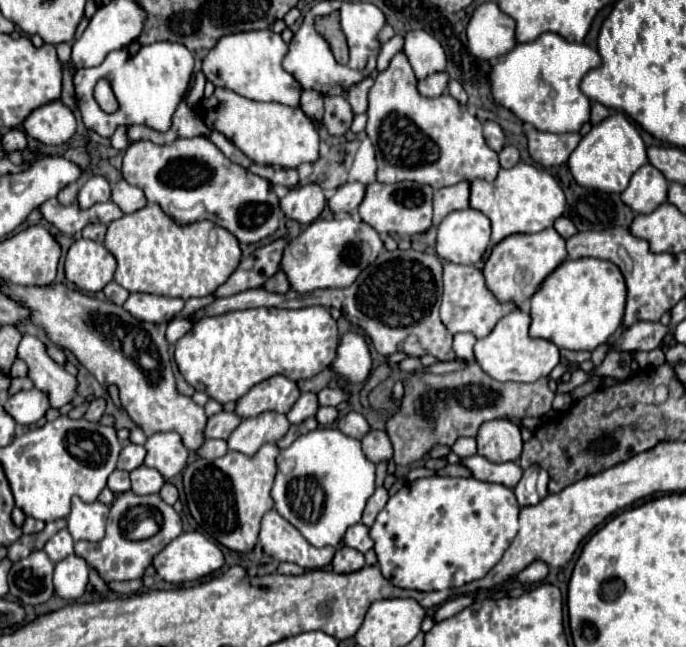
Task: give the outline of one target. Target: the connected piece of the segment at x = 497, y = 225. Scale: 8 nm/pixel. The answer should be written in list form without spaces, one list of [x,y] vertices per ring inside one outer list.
[[[520,161],[512,169],[500,169],[498,177],[492,183],[484,179],[474,179],[470,189],[470,207],[488,215],[491,222],[491,240],[483,255],[486,260],[494,243],[502,241],[504,237],[512,233],[538,233],[552,227],[566,209],[566,195],[546,169]]]

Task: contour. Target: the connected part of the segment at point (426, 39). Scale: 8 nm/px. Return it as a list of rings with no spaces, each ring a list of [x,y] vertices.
[[[408,31],[404,53],[408,55],[418,79],[424,79],[436,71],[444,71],[446,67],[446,55],[440,47],[440,41],[426,31]]]

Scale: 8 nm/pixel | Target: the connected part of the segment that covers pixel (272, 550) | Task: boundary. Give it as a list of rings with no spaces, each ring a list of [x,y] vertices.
[[[276,509],[268,511],[262,517],[260,545],[264,547],[266,555],[278,561],[298,563],[304,569],[320,569],[328,565],[336,553],[334,547],[316,549],[314,545],[310,545],[302,537],[302,533],[292,523],[288,523]]]

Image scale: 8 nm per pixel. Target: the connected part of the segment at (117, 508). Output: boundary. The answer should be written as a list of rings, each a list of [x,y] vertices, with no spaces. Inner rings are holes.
[[[124,491],[120,493],[114,503],[112,503],[112,509],[110,509],[110,519],[108,519],[108,525],[106,525],[106,537],[98,543],[90,543],[90,541],[78,541],[74,545],[74,551],[78,557],[86,559],[86,563],[94,569],[98,569],[100,577],[104,581],[128,581],[128,579],[140,579],[144,575],[144,571],[148,569],[148,565],[152,563],[152,555],[156,555],[158,551],[162,551],[176,535],[182,533],[182,519],[180,515],[174,511],[172,505],[164,503],[160,499],[160,495],[136,495],[132,491]],[[138,505],[154,505],[154,509],[162,509],[162,527],[160,531],[150,537],[150,539],[144,539],[144,541],[130,541],[122,535],[122,529],[120,529],[120,519],[124,517],[124,513],[132,507],[138,507]]]

